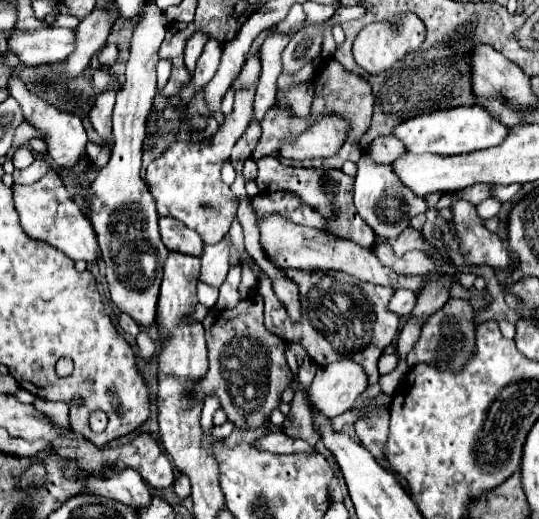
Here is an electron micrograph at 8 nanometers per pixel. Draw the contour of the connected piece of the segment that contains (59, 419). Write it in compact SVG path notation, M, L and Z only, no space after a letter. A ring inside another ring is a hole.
M36 399L34 401L34 407L48 415L58 427L68 427L68 418L71 404L66 402L54 402L54 401L44 401L44 399Z

